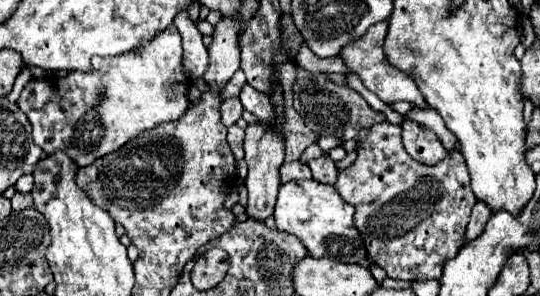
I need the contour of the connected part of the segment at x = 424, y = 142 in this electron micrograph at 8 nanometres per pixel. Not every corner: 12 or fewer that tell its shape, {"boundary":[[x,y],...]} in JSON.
{"boundary":[[403,117],[403,145],[417,161],[435,165],[445,147],[431,129]]}

